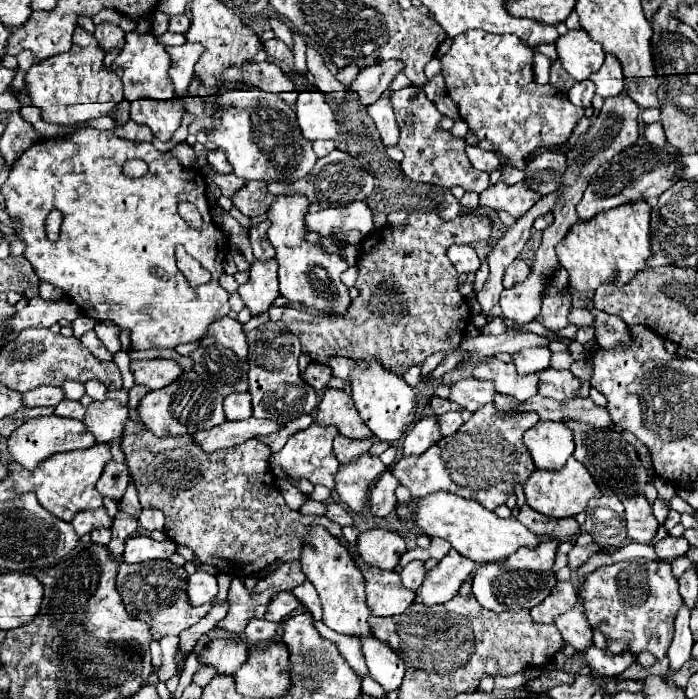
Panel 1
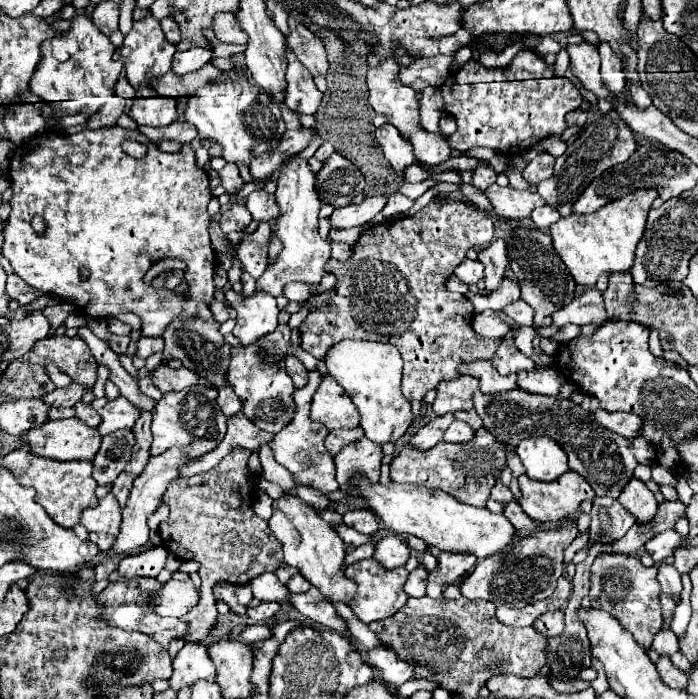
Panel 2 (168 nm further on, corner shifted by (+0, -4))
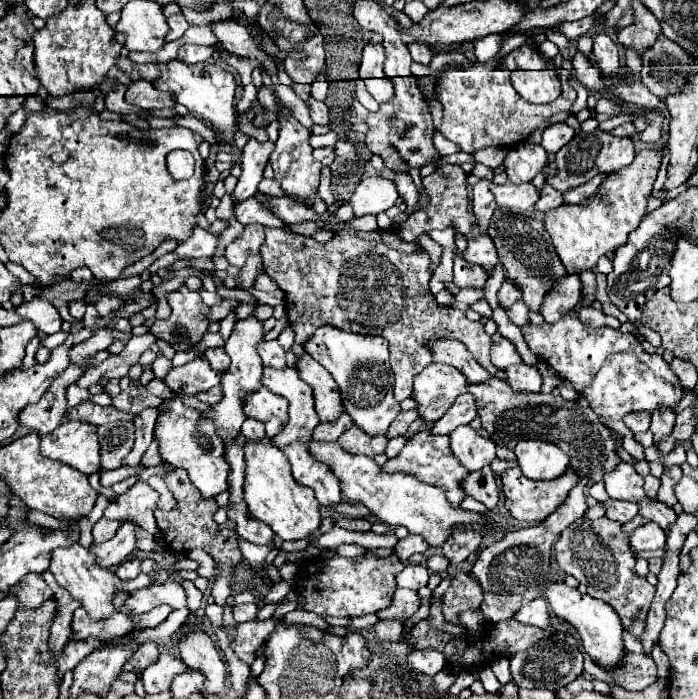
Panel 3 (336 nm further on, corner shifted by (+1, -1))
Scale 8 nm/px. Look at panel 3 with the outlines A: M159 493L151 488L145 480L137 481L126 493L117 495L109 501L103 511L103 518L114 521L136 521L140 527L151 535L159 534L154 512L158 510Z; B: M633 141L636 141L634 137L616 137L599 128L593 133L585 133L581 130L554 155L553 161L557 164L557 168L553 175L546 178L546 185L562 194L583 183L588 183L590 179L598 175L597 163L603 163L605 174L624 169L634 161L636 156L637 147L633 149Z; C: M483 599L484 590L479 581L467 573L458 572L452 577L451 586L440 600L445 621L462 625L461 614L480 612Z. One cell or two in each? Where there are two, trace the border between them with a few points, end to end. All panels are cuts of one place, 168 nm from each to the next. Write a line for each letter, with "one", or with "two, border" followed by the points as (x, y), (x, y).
A: one
B: one
C: one

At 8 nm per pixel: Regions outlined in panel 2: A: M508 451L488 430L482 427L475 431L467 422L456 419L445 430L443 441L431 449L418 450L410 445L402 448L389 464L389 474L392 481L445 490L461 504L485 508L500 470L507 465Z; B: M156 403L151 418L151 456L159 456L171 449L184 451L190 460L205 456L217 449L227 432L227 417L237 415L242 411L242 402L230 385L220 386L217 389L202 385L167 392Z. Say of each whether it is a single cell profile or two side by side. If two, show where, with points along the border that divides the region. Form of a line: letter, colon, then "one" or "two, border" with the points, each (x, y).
A: two, border (476, 431), (471, 440), (463, 443), (442, 441)
B: two, border (217, 389), (215, 403), (227, 416)

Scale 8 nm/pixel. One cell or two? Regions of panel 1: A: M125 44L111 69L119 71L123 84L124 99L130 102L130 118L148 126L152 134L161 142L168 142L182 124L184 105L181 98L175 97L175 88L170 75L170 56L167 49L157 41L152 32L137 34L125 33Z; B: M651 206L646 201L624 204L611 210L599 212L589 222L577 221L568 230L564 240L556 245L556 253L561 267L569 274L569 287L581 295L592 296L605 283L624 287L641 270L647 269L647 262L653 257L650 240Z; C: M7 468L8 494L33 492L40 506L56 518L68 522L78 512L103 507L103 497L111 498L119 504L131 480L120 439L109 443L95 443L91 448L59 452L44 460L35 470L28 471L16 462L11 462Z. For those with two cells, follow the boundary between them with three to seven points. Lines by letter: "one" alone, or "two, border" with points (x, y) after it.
A: two, border (174, 98), (156, 100), (143, 97), (137, 98), (130, 103)
B: one
C: two, border (109, 443), (108, 449), (111, 458), (103, 467), (95, 484), (95, 489), (102, 497)

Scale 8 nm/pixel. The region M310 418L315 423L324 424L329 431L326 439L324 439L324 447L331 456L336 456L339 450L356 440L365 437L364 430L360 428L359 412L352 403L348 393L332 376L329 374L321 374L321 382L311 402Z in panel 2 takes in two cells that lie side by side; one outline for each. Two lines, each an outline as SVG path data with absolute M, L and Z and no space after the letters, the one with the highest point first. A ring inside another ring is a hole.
M321 374L321 382L311 402L310 418L324 424L328 431L360 425L356 406L346 390L329 374Z
M359 425L351 429L331 430L324 439L324 447L331 456L336 456L341 448L363 437L365 437L364 430Z

